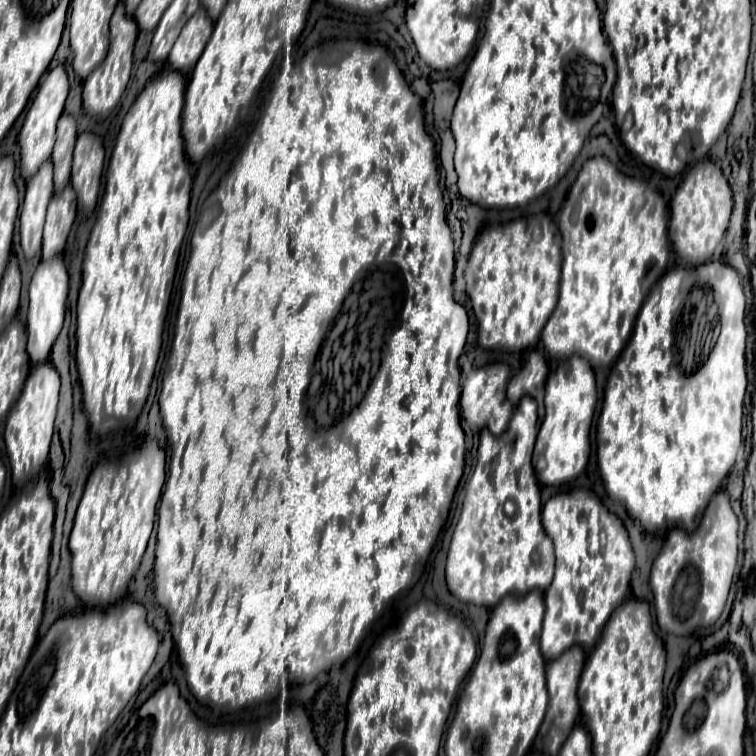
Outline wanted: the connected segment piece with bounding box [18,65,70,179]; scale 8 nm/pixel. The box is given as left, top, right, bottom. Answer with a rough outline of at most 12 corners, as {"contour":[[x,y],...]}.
{"contour":[[50,69],[26,113],[18,145],[24,179],[50,159],[68,75]]}

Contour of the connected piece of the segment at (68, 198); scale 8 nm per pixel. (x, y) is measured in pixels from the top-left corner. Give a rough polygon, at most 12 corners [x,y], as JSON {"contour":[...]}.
{"contour":[[68,185],[48,205],[42,257],[64,253],[76,219]]}

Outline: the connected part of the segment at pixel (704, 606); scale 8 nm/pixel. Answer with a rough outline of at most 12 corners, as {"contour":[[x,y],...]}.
{"contour":[[724,491],[698,529],[672,529],[650,585],[662,631],[724,611],[738,517]]}

